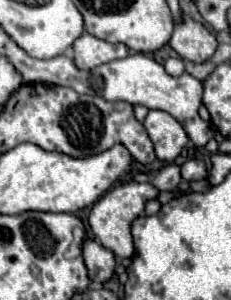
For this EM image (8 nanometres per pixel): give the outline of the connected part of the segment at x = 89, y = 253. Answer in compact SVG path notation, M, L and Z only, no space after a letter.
M86 240L84 242L84 264L88 268L88 276L92 282L108 282L114 274L114 254L96 240Z

